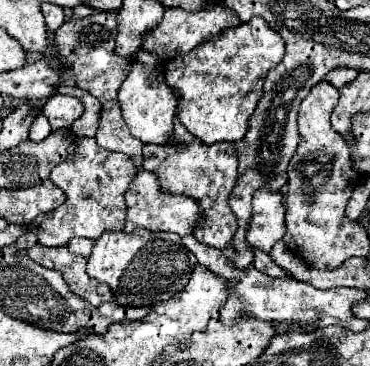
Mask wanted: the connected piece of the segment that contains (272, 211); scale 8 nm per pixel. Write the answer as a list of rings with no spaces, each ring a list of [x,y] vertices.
[[[256,190],[252,198],[252,222],[250,230],[246,234],[246,240],[250,246],[270,252],[272,246],[282,240],[286,234],[286,222],[284,222],[284,202],[280,192],[268,192],[268,190]]]

